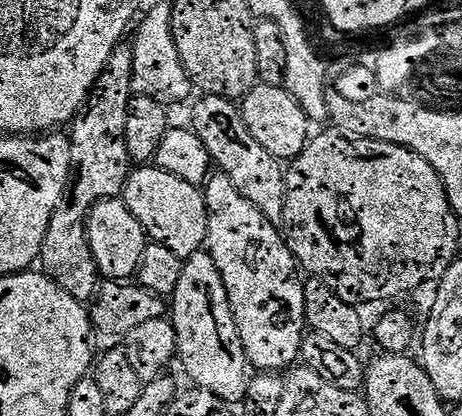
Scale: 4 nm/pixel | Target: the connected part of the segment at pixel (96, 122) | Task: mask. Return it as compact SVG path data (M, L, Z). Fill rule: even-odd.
M113 59L95 82L85 106L73 119L68 146L71 190L55 208L47 236L40 247L41 269L45 273L56 274L57 281L81 302L91 299L98 288L96 263L88 248L84 227L87 212L98 201L119 197L130 171L130 157L123 134L131 97L131 65L127 61Z

